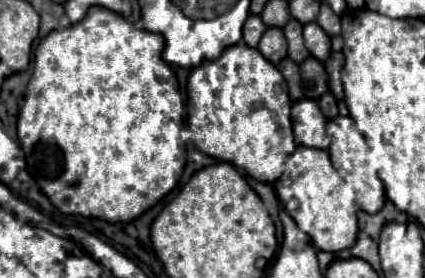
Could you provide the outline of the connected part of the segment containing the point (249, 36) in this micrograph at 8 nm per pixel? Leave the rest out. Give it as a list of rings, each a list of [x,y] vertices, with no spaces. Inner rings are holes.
[[[250,16],[250,18],[246,20],[246,24],[244,24],[244,30],[242,30],[242,32],[244,32],[244,42],[246,42],[248,46],[256,48],[256,44],[260,42],[264,30],[266,30],[266,26],[264,26],[264,22],[260,20],[260,16]]]

